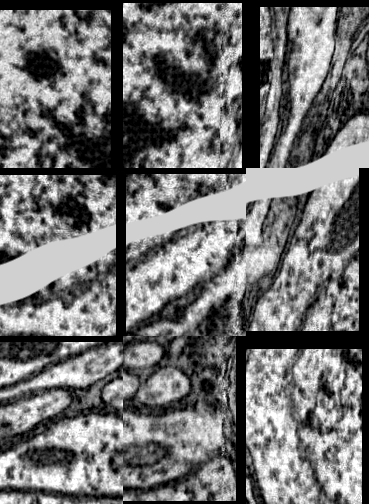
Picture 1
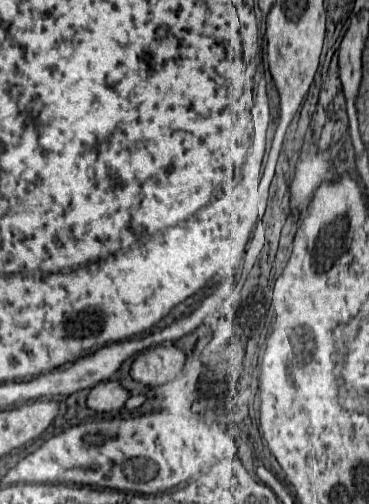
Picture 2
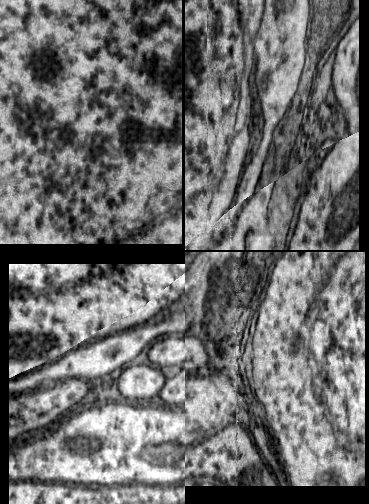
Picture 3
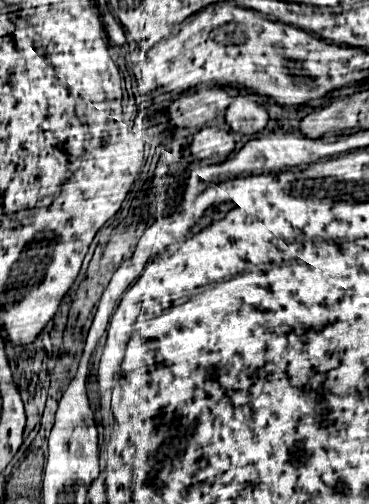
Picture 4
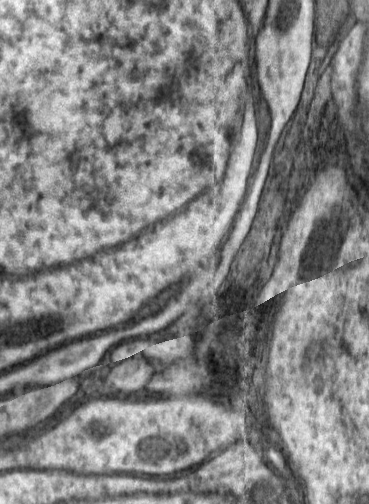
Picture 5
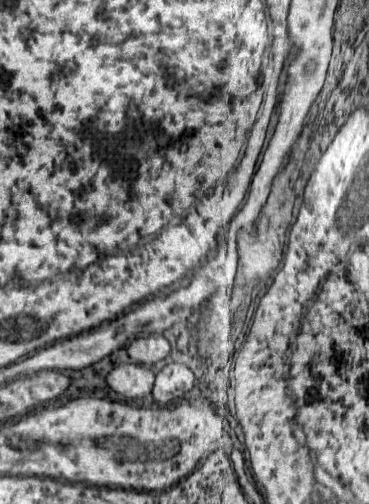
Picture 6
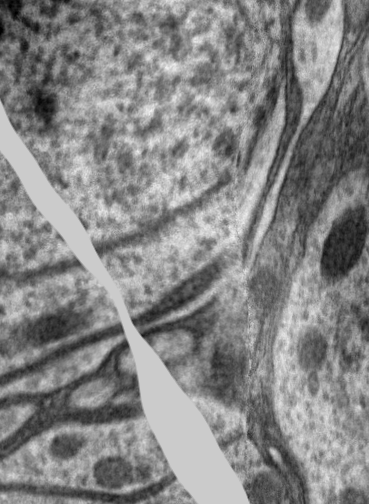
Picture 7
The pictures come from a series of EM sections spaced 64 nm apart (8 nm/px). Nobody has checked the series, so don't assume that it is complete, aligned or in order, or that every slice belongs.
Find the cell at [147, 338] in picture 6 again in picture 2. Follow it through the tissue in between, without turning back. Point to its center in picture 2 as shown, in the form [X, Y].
[159, 365]

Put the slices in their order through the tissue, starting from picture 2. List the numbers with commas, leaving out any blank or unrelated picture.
2, 7, 5, 4, 3, 1, 6

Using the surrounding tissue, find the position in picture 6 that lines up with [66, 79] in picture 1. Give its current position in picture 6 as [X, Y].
[85, 82]

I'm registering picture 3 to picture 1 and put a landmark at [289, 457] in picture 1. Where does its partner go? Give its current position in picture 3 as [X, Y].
[299, 405]

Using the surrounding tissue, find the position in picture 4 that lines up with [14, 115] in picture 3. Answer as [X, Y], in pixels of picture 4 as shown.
[333, 407]

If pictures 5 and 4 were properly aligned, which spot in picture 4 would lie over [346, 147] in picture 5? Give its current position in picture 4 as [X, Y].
[11, 349]

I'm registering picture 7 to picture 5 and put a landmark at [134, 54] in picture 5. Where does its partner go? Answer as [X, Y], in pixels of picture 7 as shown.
[176, 32]

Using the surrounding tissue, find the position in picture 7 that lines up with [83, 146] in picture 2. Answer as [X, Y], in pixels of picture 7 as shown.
[94, 126]

